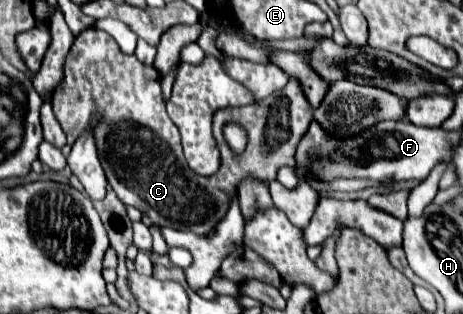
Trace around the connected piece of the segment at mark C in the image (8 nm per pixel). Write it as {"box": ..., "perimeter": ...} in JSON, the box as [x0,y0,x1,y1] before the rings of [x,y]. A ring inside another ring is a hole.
{"box":[51,28,313,236],"perimeter":[[[97,28],[83,30],[75,36],[65,58],[61,86],[53,92],[51,106],[67,134],[67,144],[73,144],[89,130],[93,114],[101,114],[93,138],[97,138],[105,176],[123,204],[139,208],[159,226],[173,226],[201,236],[209,234],[225,218],[233,190],[245,176],[275,180],[277,168],[295,166],[295,146],[313,120],[313,106],[309,106],[297,78],[291,78],[283,90],[273,92],[261,102],[217,110],[213,114],[213,136],[221,150],[221,168],[213,176],[199,176],[189,170],[183,158],[179,130],[169,122],[157,70],[139,62],[137,56],[121,52],[113,36]],[[229,120],[247,128],[249,144],[243,156],[235,156],[223,138],[221,128]]]}

